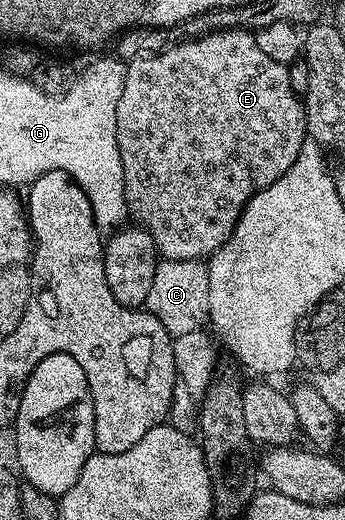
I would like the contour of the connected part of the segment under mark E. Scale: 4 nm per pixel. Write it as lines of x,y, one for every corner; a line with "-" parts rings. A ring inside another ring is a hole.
228,28
218,32
208,32
197,40
182,40
172,44
167,50
155,56
140,56
138,60
128,61
123,82
123,94
119,94
119,106
115,110
115,126
119,142
119,158
123,158
123,182
125,183
125,206
130,217
133,216
140,227
151,234
158,253
166,260
196,260
208,258
217,252
223,242
233,233
237,219
245,209
245,203
259,190
271,186
299,158
299,150
307,138
305,131
305,109
303,100
293,92
289,85
289,69
286,65
267,58
259,50
257,37
252,31
243,28

